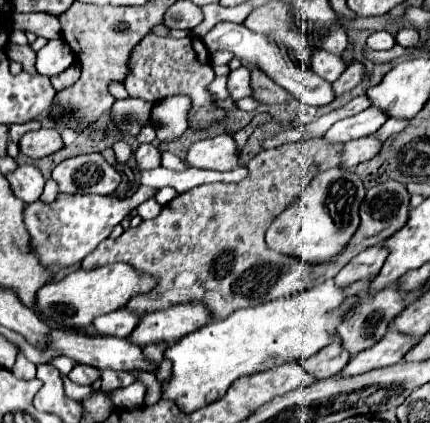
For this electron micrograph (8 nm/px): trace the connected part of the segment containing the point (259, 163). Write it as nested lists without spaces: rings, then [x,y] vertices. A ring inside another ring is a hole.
[[[366,135],[348,143],[308,139],[260,151],[244,165],[248,169],[248,177],[240,183],[210,183],[176,195],[166,207],[162,207],[156,219],[142,221],[136,229],[128,229],[114,241],[104,239],[104,243],[100,243],[96,251],[82,261],[82,267],[92,269],[96,265],[124,261],[144,273],[160,275],[160,287],[154,287],[146,295],[132,297],[126,305],[142,315],[178,303],[202,301],[210,307],[214,319],[224,319],[236,309],[268,303],[324,283],[326,279],[336,277],[336,273],[356,253],[380,239],[388,239],[404,227],[410,195],[402,183],[384,183],[368,191],[366,203],[360,205],[360,225],[356,233],[344,251],[330,263],[308,265],[308,261],[268,249],[266,230],[292,203],[296,193],[306,187],[308,179],[312,179],[316,171],[326,171],[328,167],[352,169],[376,156],[381,147],[382,141],[376,135]]]

